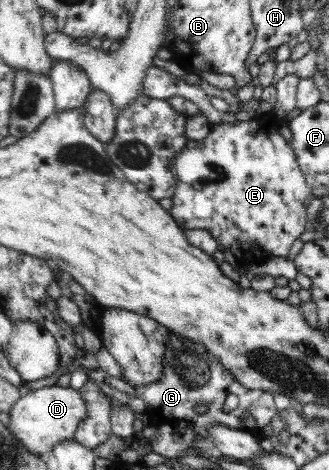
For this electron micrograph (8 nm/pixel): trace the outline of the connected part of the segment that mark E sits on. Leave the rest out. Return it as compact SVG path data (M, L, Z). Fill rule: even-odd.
M273 110L257 114L249 121L220 122L211 124L208 133L200 140L187 140L184 149L199 148L211 174L205 182L185 184L176 178L171 198L171 218L180 226L181 231L207 231L217 243L217 250L228 250L241 264L256 265L265 257L288 256L291 244L300 240L305 232L307 206L313 198L313 189L305 180L305 173L297 163L297 153L279 131L281 118Z

